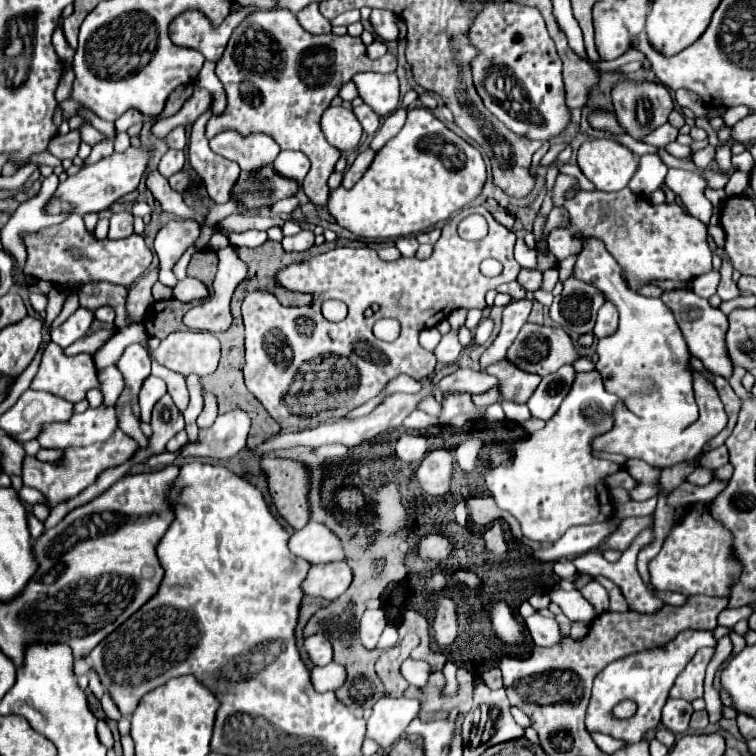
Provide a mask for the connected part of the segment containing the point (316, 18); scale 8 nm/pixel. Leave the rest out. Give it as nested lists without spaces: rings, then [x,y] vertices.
[[[316,3],[306,5],[298,15],[298,23],[308,31],[308,33],[332,33],[330,21],[318,11]]]

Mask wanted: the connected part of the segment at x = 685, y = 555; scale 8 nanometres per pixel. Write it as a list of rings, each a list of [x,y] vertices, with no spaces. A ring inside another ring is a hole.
[[[694,503],[688,515],[672,529],[662,545],[662,551],[650,561],[650,581],[656,589],[678,591],[684,595],[726,595],[728,585],[738,573],[738,565],[730,559],[732,535],[710,517],[706,503]]]

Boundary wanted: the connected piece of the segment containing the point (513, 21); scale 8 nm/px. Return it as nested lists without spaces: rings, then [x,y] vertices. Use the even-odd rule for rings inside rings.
[[[510,1],[504,5],[488,5],[488,9],[476,17],[476,25],[472,25],[472,43],[480,49],[476,61],[472,61],[476,89],[486,109],[510,131],[528,139],[552,141],[568,127],[570,109],[566,105],[562,61],[538,9],[512,5]],[[496,65],[506,67],[508,77],[516,77],[512,89],[508,89],[506,101],[496,101],[496,97],[484,89],[484,77],[488,75],[488,69]]]

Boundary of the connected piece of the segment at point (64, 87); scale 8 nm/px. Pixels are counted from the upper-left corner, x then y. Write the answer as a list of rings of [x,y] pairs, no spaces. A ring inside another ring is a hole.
[[[66,69],[66,71],[62,73],[62,79],[60,79],[58,89],[56,89],[56,101],[58,101],[58,103],[64,101],[64,99],[68,99],[68,93],[70,93],[72,81],[74,81],[74,73],[72,73],[72,69]]]

